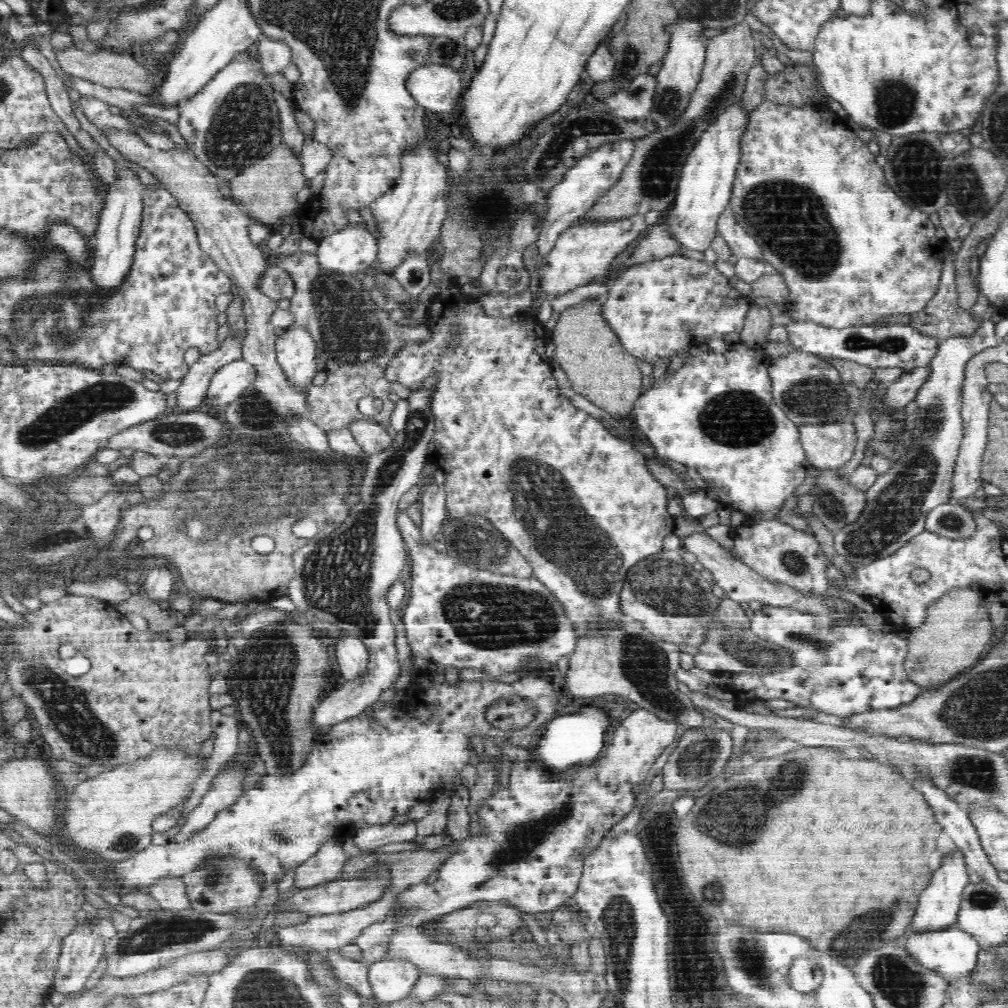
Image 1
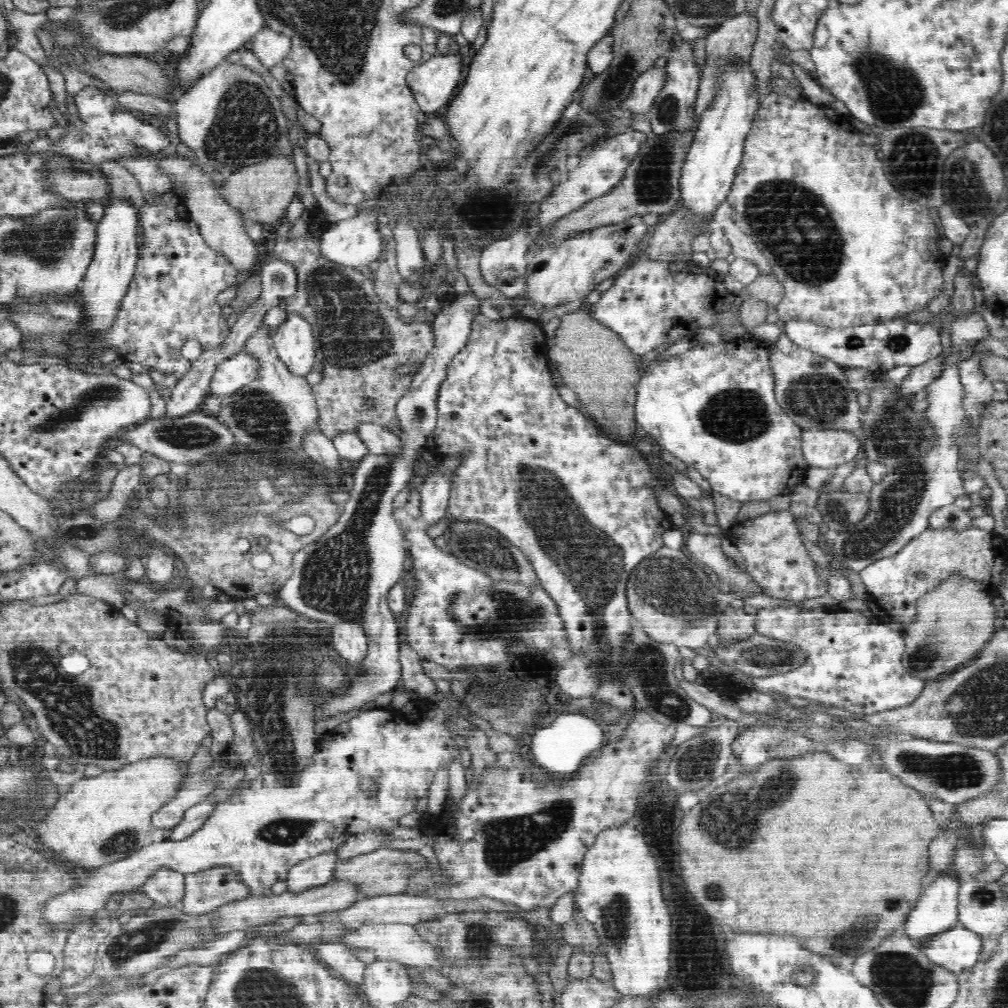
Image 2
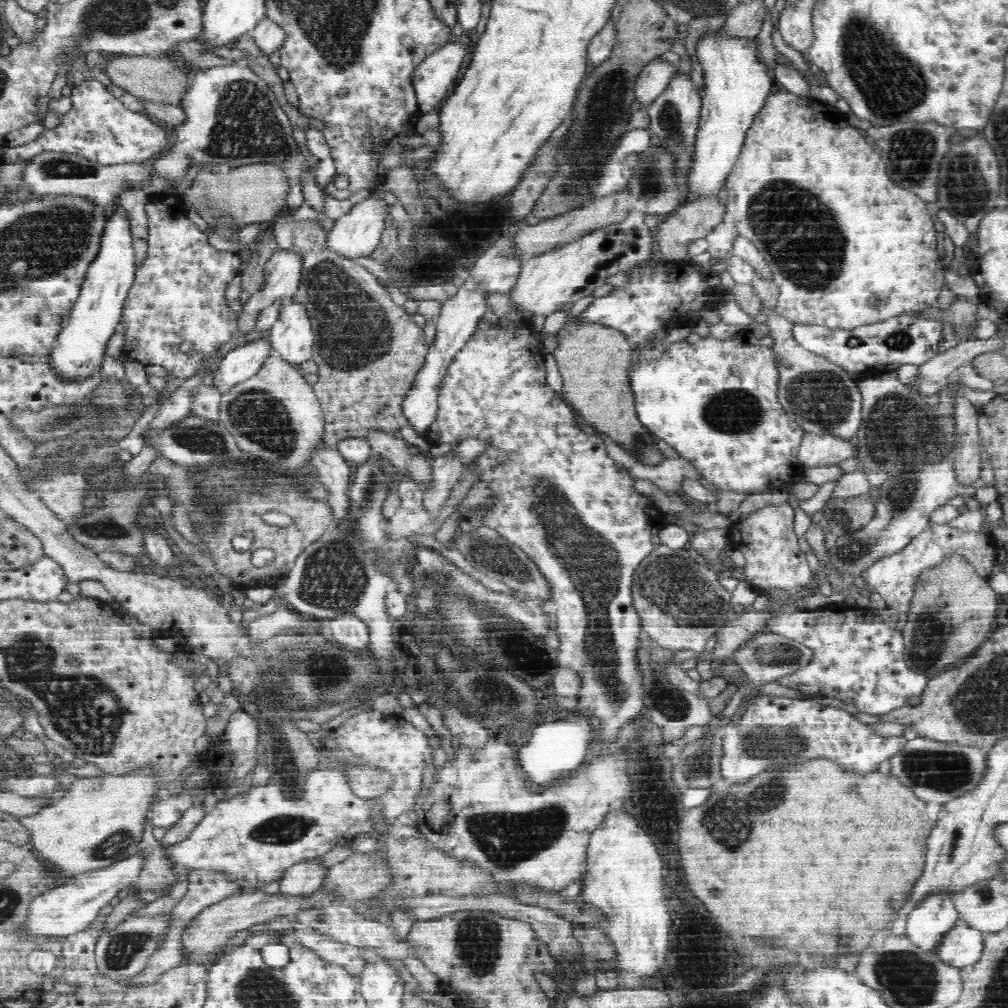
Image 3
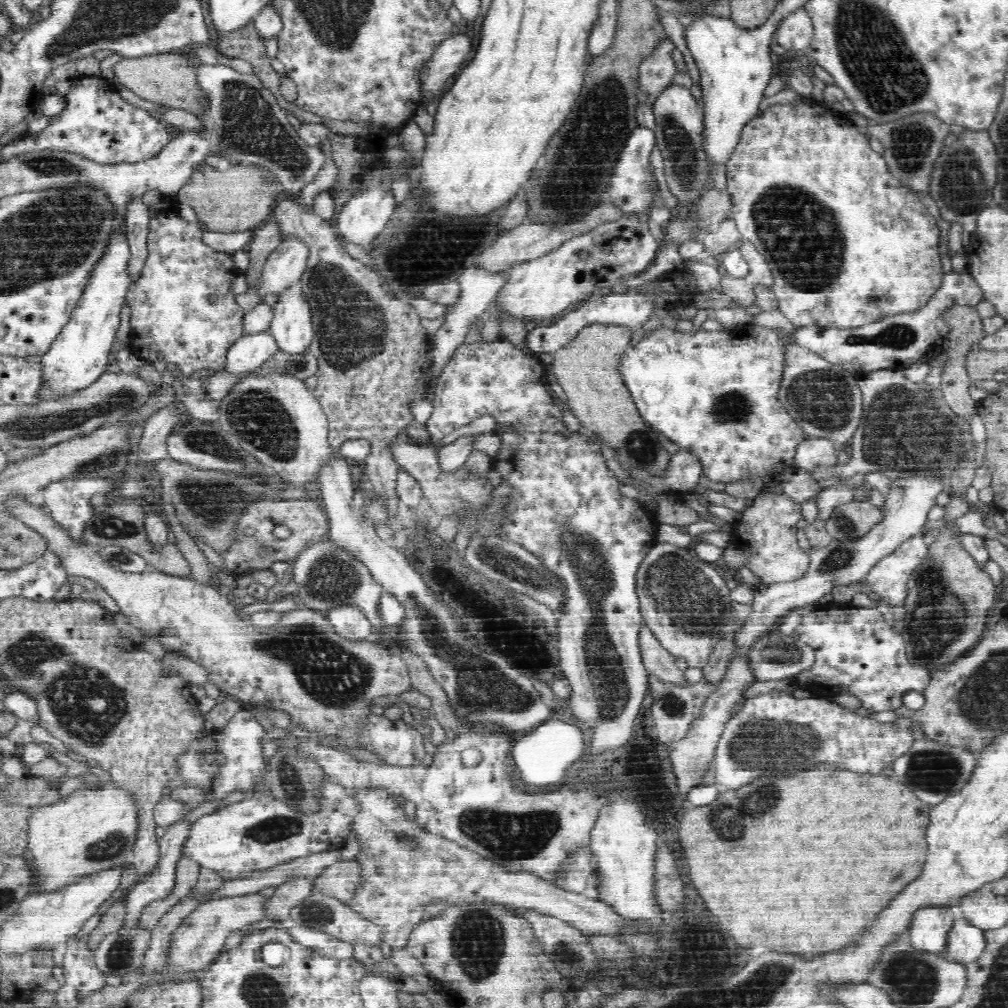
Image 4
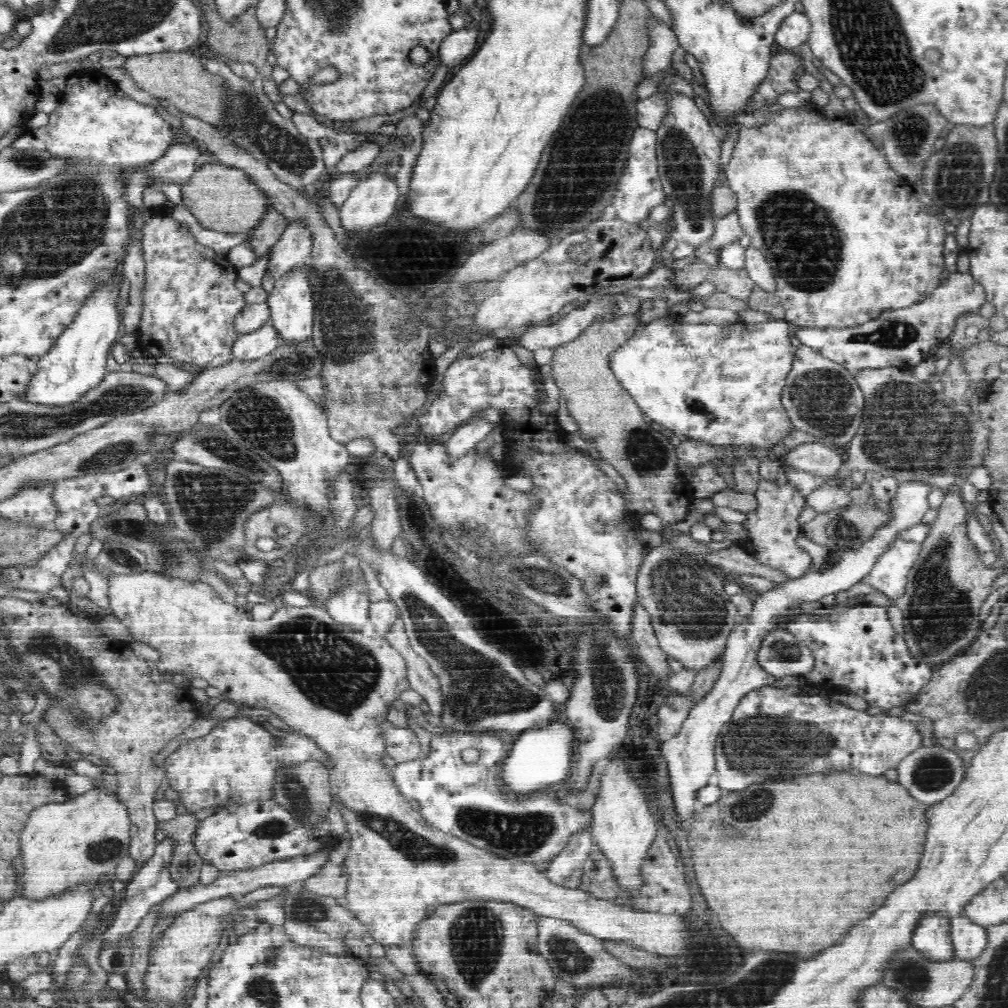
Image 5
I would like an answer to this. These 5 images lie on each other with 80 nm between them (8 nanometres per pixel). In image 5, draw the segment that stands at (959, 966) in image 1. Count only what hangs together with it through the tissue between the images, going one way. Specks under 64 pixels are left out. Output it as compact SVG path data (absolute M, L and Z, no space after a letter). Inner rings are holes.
M966 915L951 918L951 939L956 950L955 959L972 961L979 958L980 954L987 948L987 930L972 922Z

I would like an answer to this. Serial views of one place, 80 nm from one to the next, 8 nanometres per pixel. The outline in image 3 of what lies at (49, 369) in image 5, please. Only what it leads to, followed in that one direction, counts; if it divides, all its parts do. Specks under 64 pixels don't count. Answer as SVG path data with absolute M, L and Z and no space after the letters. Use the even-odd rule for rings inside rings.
M118 206L113 213L108 214L106 231L103 232L99 253L87 270L86 280L81 286L79 297L67 316L68 324L63 326L63 329L58 333L56 344L51 348L50 355L43 359L52 365L52 372L56 372L56 377L60 377L60 380L82 381L83 378L101 374L101 364L104 362L108 340L114 334L114 328L118 326L122 318L124 301L128 298L129 290L132 288L136 270L136 255L132 246L130 219L128 219L126 210Z

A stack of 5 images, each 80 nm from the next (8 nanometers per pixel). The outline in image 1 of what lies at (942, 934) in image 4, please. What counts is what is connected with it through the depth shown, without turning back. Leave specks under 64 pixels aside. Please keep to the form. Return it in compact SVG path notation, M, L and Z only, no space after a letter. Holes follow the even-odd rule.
M956 850L950 854L952 858L944 858L936 874L932 876L928 888L920 894L920 902L916 908L916 916L912 918L908 932L912 933L931 933L932 931L946 929L947 926L957 922L957 916L960 912L962 894L965 886L969 883L970 870L965 863L965 856Z

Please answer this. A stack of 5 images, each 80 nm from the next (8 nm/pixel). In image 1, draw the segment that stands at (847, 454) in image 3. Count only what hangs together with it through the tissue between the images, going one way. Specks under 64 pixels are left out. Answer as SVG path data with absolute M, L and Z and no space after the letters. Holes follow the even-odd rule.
M853 417L798 427L799 437L812 470L838 470L852 458L858 442Z

